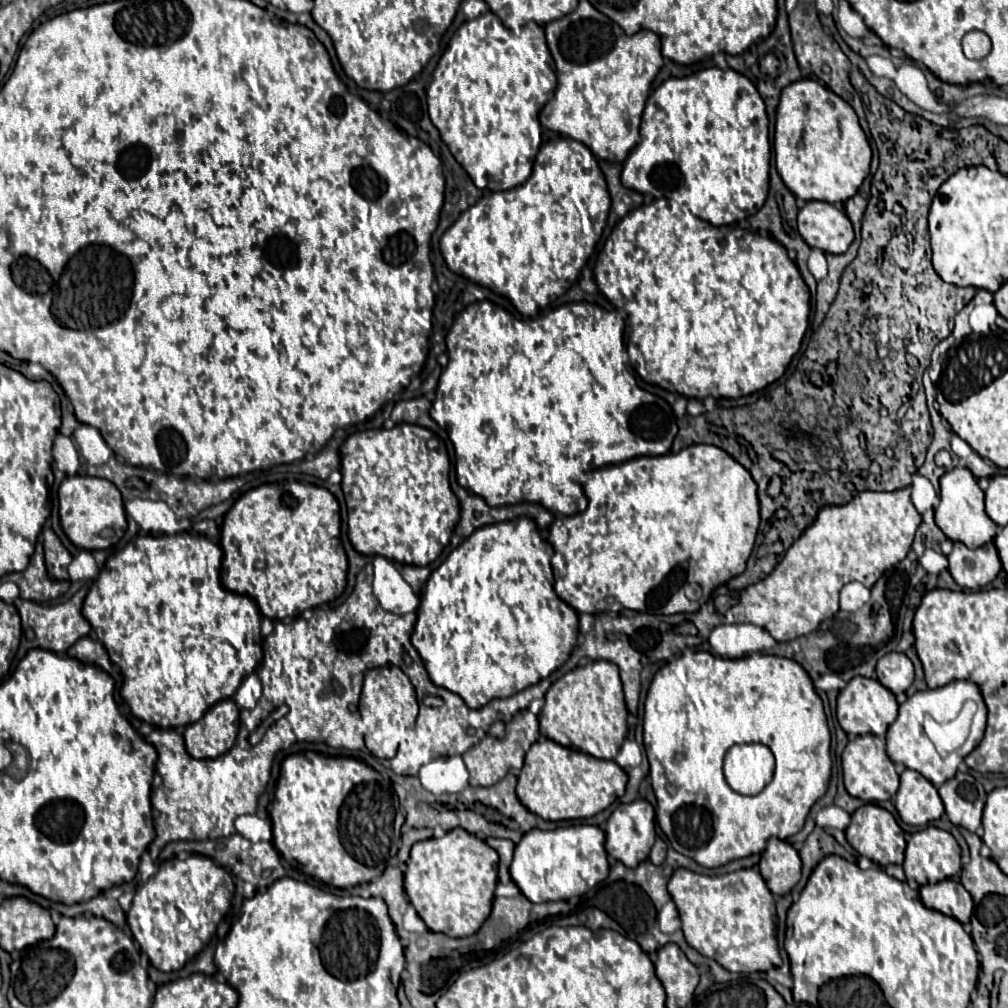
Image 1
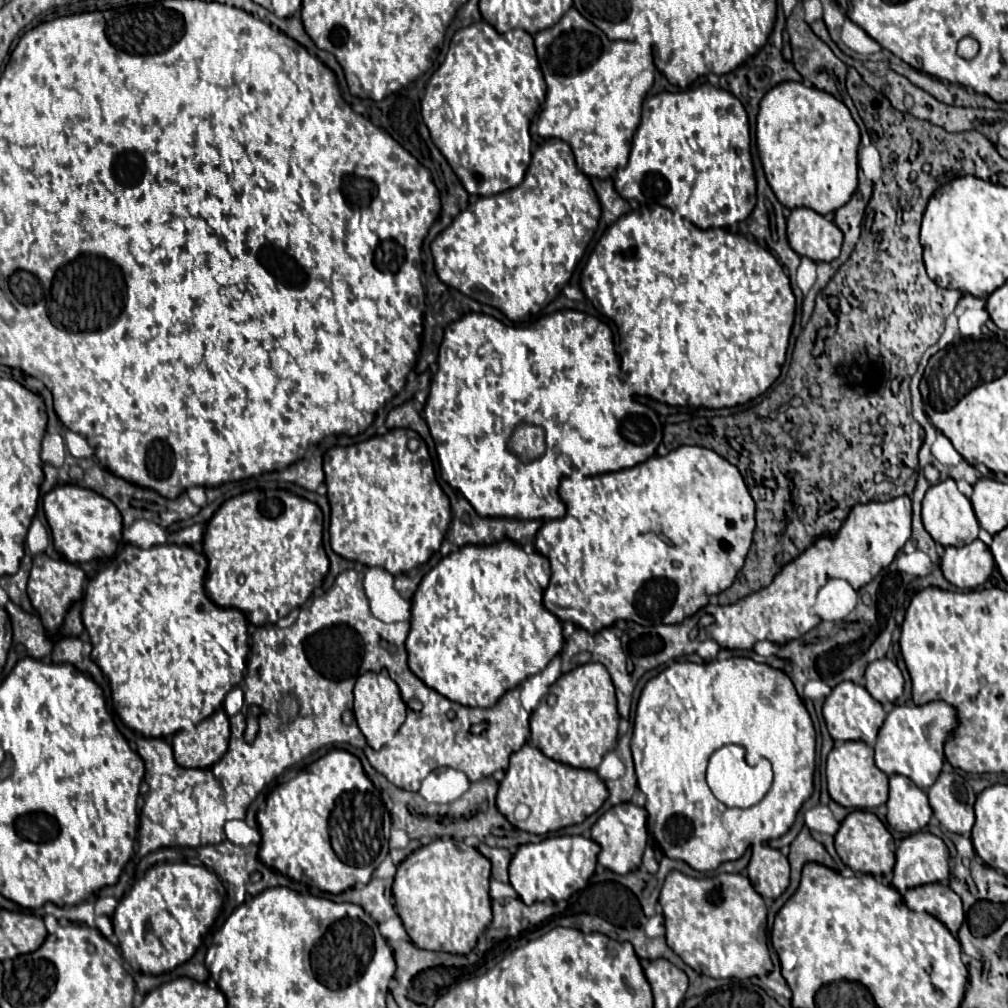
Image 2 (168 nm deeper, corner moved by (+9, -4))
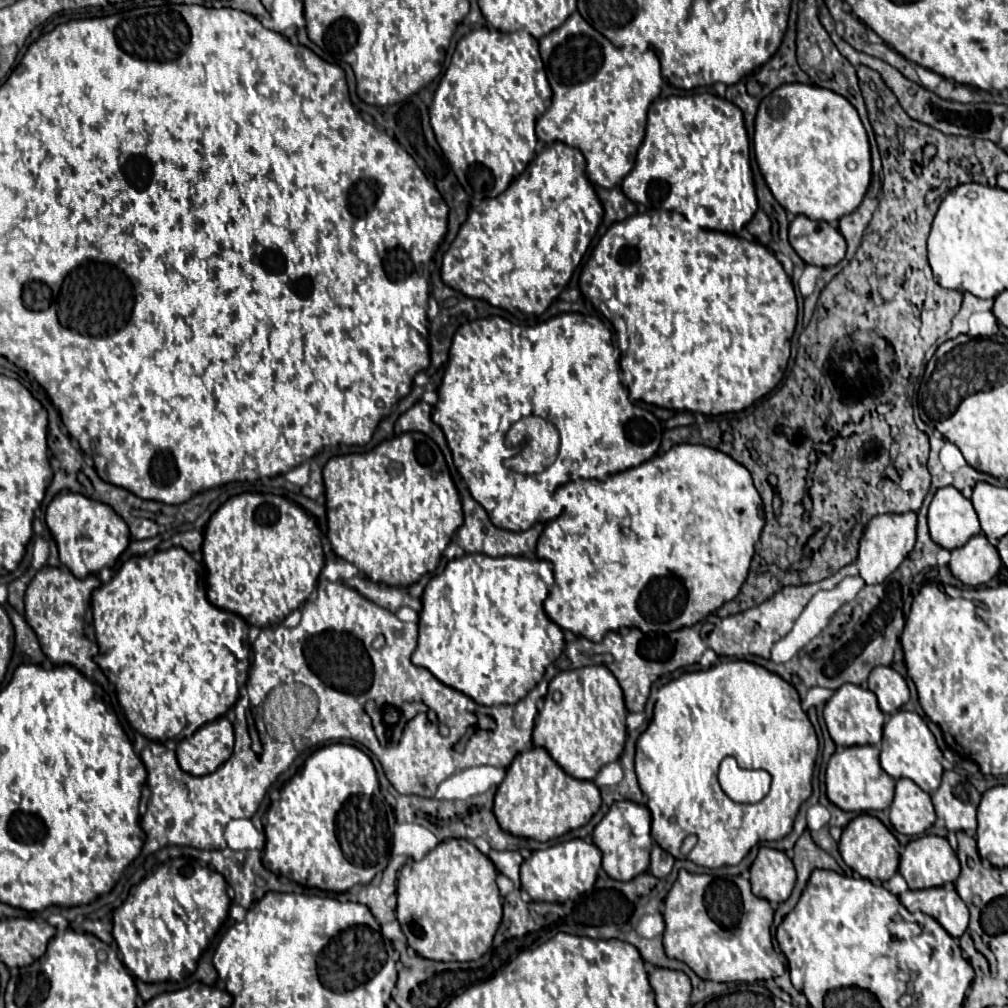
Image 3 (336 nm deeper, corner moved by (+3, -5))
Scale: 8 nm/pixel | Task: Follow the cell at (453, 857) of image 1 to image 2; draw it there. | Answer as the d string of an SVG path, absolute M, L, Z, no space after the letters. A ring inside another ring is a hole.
M451 837L435 839L429 845L413 851L399 867L393 881L393 897L397 913L403 921L403 927L409 939L427 951L443 951L451 955L467 955L479 935L491 923L491 897L489 897L489 879L491 879L491 863L475 849L465 845L463 841L455 841Z

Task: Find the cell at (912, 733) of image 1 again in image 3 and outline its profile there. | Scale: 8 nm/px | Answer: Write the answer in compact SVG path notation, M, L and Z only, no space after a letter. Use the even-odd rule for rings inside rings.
M899 710L887 720L883 728L881 768L895 780L899 778L913 780L919 788L923 788L929 794L937 790L943 774L943 750L939 748L933 732L929 730L927 722L919 714Z

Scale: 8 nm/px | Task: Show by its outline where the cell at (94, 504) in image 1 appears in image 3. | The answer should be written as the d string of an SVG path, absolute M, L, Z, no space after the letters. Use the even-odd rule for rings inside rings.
M57 494L47 508L45 520L57 542L59 560L73 574L79 574L79 578L83 578L83 574L97 574L101 568L111 568L129 544L129 530L123 518L119 518L111 506L83 494Z

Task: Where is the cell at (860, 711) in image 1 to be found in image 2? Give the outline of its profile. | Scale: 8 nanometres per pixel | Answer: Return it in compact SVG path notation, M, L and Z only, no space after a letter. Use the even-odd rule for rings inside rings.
M841 681L823 703L823 719L833 741L865 741L867 745L875 745L877 731L885 721L885 711L865 687L853 681Z

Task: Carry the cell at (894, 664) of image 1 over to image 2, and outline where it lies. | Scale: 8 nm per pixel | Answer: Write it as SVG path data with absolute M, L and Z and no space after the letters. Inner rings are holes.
M877 659L865 671L865 689L879 703L895 703L903 695L903 675L891 659Z

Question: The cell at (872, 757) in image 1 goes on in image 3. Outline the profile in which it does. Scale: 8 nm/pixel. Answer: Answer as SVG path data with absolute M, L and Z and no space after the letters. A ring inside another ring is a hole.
M849 746L837 750L827 764L827 798L849 812L885 810L893 802L895 780L879 766L879 750L875 746Z

